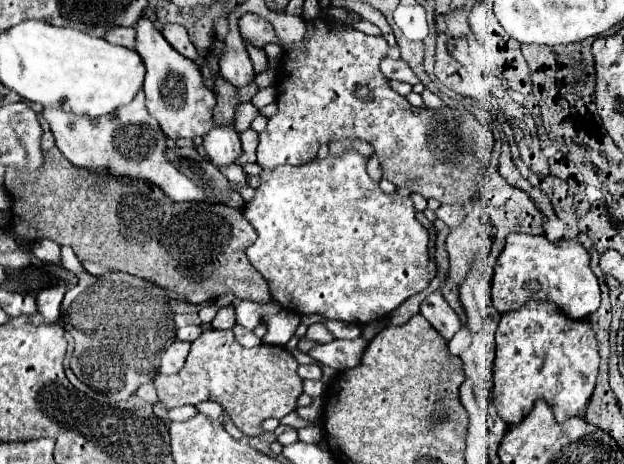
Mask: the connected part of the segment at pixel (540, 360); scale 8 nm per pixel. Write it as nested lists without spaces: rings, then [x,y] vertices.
[[[534,296],[520,310],[504,312],[496,330],[494,406],[506,424],[522,422],[540,398],[552,406],[556,420],[584,414],[598,364],[598,340],[590,322],[568,318],[556,304]]]

